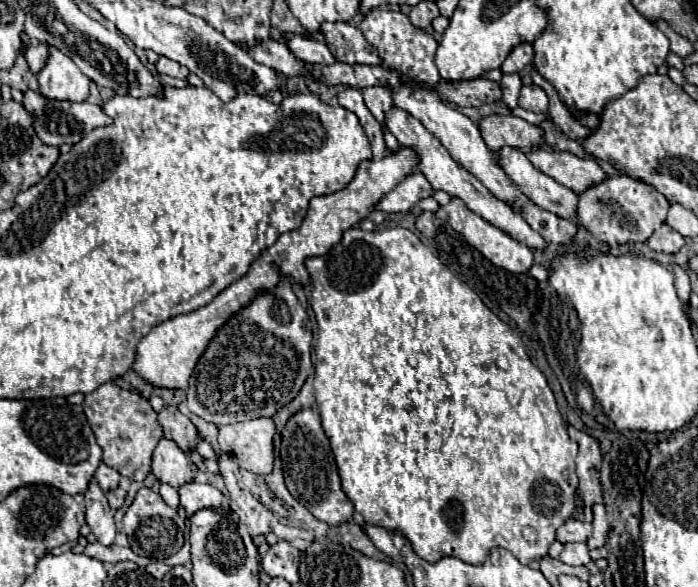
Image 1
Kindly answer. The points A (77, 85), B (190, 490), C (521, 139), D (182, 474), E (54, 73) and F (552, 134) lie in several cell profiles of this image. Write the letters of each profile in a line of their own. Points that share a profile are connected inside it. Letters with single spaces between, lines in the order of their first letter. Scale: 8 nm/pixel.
A E
B
C
D
F

